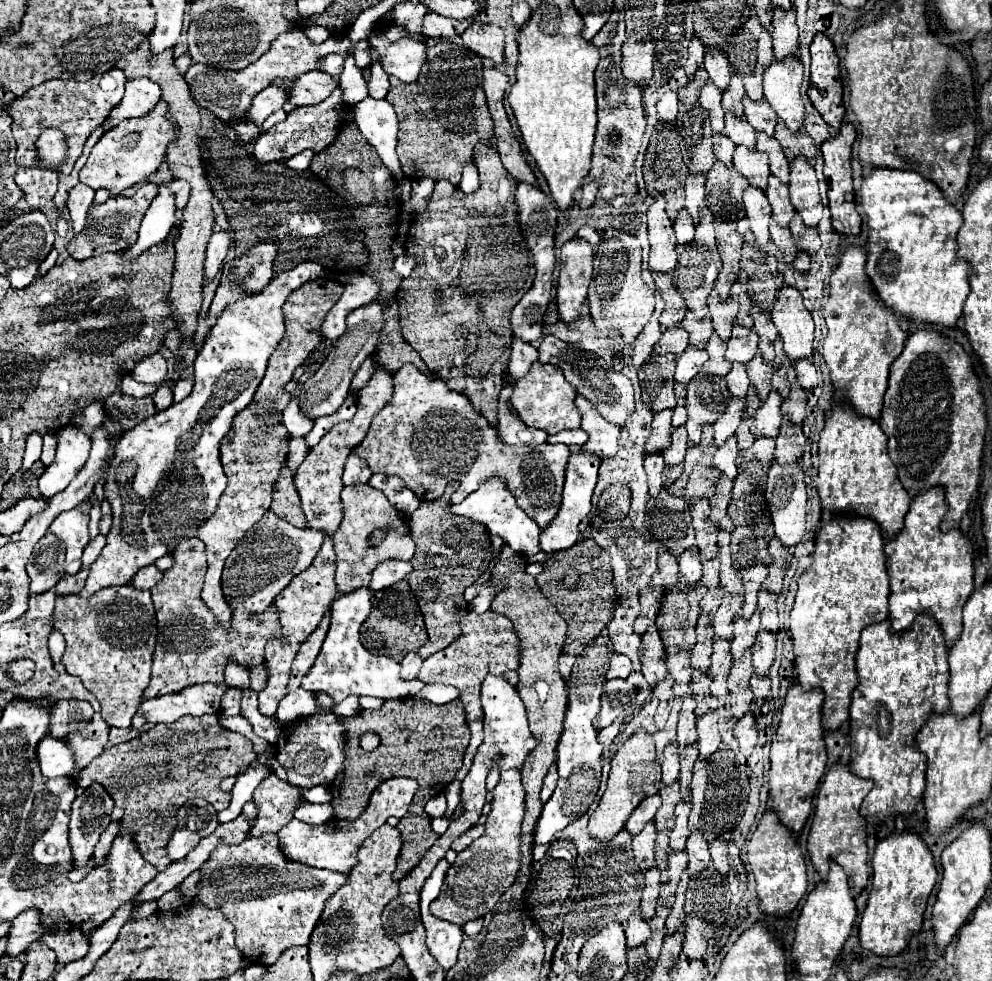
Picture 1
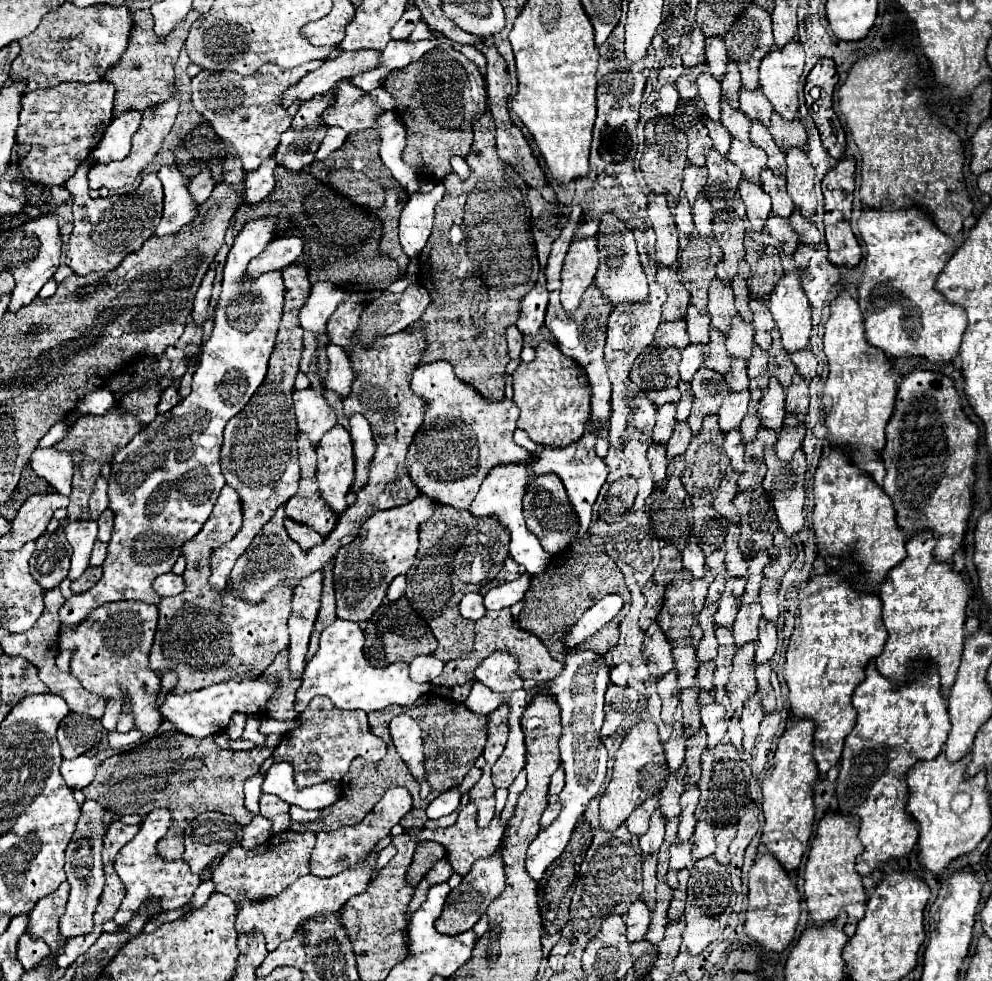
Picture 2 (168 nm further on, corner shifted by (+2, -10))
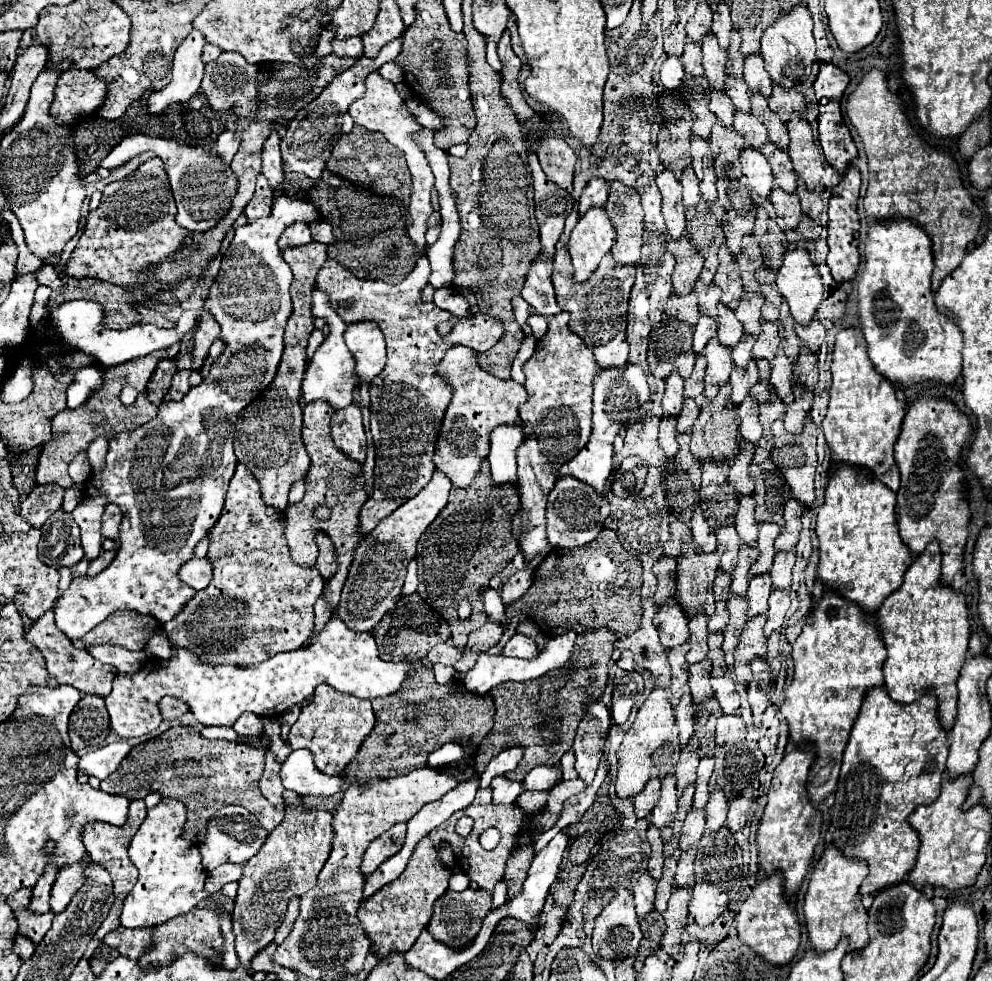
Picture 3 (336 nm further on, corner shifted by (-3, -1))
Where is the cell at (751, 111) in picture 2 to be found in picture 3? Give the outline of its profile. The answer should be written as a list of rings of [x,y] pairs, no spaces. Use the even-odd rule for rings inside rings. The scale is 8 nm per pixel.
[[[759,53],[749,55],[749,57],[745,59],[745,71],[743,71],[743,79],[745,79],[745,83],[749,85],[749,91],[761,93],[763,97],[771,97],[773,83],[771,83],[771,77],[767,75],[767,71],[765,71],[763,57],[761,57]]]

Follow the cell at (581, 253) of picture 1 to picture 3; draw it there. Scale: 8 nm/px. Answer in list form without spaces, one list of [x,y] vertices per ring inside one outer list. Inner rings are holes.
[[[591,207],[575,225],[569,239],[569,253],[575,267],[575,281],[583,283],[597,269],[603,255],[615,243],[615,227],[605,207]]]

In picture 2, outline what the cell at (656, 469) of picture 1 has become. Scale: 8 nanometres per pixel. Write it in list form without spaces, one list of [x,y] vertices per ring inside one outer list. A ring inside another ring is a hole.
[[[652,444],[652,446],[648,448],[648,462],[650,462],[650,468],[652,468],[654,482],[656,482],[656,484],[660,484],[660,482],[664,480],[664,476],[666,476],[666,466],[668,466],[664,446]]]

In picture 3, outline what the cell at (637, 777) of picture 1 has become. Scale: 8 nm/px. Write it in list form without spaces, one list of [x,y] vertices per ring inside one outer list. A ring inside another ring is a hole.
[[[653,689],[647,701],[641,705],[635,723],[631,729],[625,733],[625,739],[619,749],[619,773],[617,773],[617,795],[621,799],[635,797],[637,793],[643,791],[645,783],[651,777],[665,777],[667,773],[675,771],[675,765],[679,761],[679,731],[675,727],[675,715],[673,715],[673,705],[663,689]]]

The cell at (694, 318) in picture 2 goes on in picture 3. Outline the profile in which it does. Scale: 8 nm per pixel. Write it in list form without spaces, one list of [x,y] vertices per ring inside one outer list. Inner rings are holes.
[[[701,279],[695,283],[695,293],[699,299],[699,313],[701,315],[709,315],[709,317],[717,317],[717,305],[719,305],[719,287],[715,287],[715,283],[703,283]]]

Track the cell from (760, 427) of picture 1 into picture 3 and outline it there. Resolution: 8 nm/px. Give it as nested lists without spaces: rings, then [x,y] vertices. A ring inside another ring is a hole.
[[[779,349],[773,363],[771,363],[771,385],[773,385],[773,391],[781,397],[781,401],[785,405],[789,405],[793,401],[795,381],[793,381],[791,367],[793,367],[791,361],[783,353],[783,349]]]

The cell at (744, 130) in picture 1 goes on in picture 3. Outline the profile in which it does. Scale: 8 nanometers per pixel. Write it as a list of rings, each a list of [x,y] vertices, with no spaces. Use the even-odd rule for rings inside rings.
[[[727,75],[727,79],[725,79],[725,91],[733,99],[735,109],[745,111],[745,113],[751,111],[751,107],[749,107],[749,89],[747,89],[747,83],[743,83],[743,79]]]

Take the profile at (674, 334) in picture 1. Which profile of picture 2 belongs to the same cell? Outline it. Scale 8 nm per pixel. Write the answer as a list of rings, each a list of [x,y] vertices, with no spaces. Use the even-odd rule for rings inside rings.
[[[674,320],[674,322],[662,322],[656,330],[656,342],[660,350],[673,346],[676,348],[686,348],[690,344],[688,334],[686,334],[686,322],[684,320]]]

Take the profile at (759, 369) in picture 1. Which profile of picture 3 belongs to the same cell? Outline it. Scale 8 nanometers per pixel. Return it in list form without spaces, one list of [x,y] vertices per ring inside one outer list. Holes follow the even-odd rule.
[[[763,321],[761,329],[763,331],[757,337],[751,353],[753,353],[753,357],[765,357],[765,359],[771,361],[775,357],[777,347],[779,347],[779,331],[777,331],[777,325],[771,323],[771,321]]]

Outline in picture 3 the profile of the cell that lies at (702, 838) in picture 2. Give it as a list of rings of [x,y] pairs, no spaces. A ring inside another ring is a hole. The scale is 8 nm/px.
[[[715,789],[709,797],[709,803],[705,807],[705,813],[707,813],[707,827],[717,831],[725,819],[727,819],[727,797],[725,797],[725,791],[723,789]]]

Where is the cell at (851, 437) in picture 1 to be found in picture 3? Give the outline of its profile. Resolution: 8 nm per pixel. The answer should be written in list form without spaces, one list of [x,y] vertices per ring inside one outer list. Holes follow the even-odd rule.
[[[837,467],[835,475],[829,479],[829,485],[825,489],[825,503],[819,507],[815,533],[819,539],[817,579],[823,581],[823,585],[827,585],[829,589],[835,589],[835,593],[845,597],[847,601],[857,603],[867,617],[873,617],[883,605],[883,599],[895,589],[899,589],[907,567],[913,563],[913,555],[909,547],[901,541],[897,531],[895,493],[881,481],[871,481],[869,471],[861,467]]]

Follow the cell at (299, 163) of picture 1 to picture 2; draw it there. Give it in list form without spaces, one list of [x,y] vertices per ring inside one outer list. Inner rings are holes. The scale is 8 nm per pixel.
[[[330,126],[328,132],[326,132],[326,140],[322,140],[322,146],[318,146],[318,152],[314,152],[314,162],[320,162],[320,160],[326,160],[334,150],[338,150],[344,140],[346,140],[346,132],[338,126]]]

